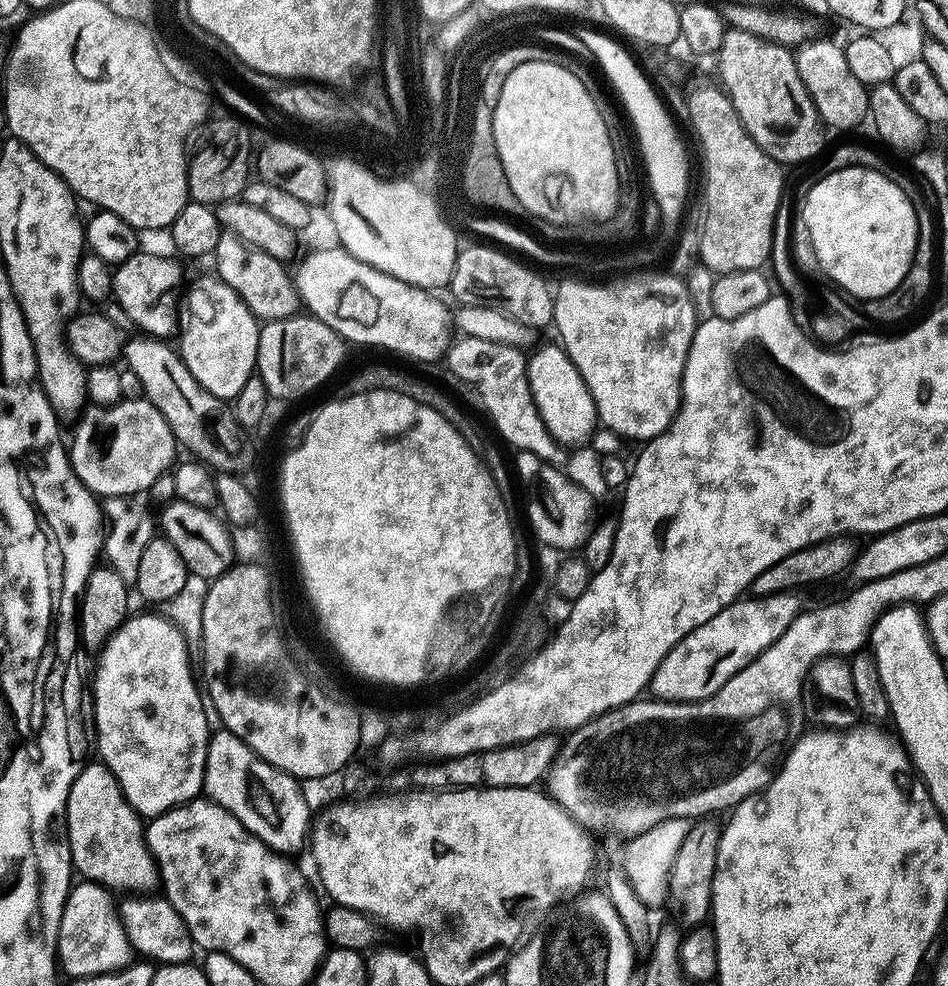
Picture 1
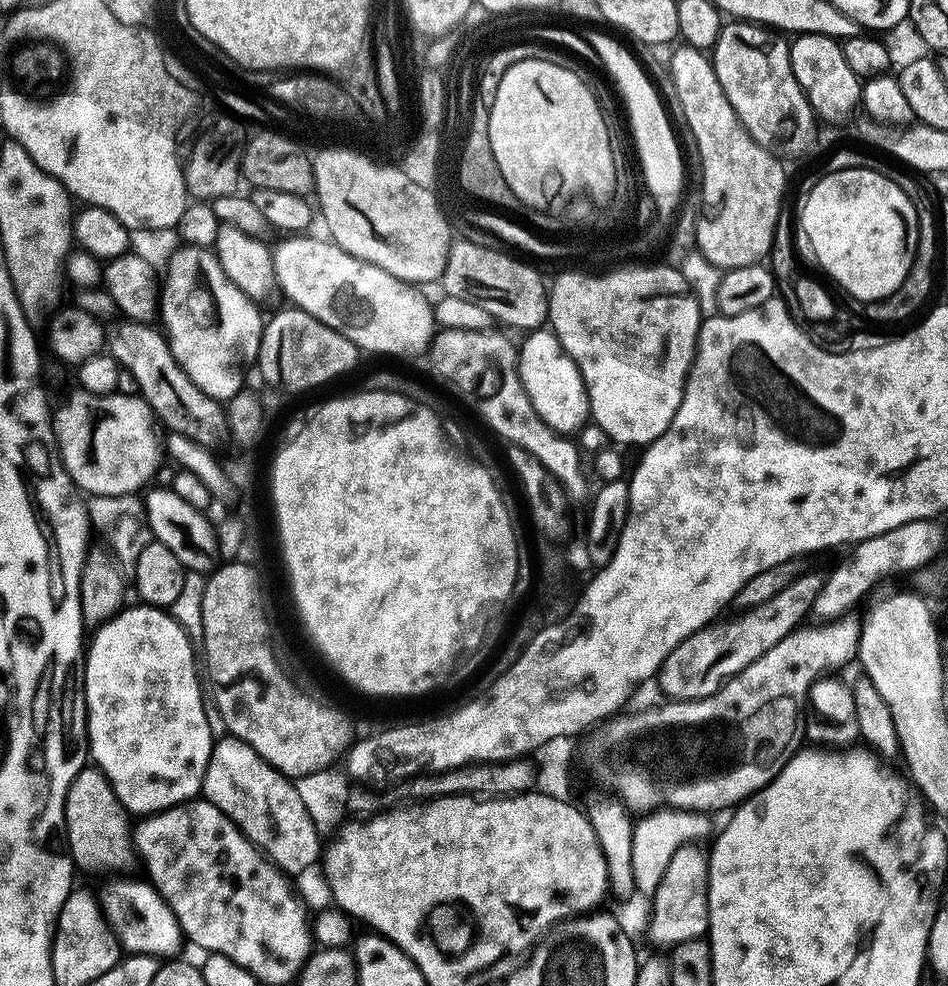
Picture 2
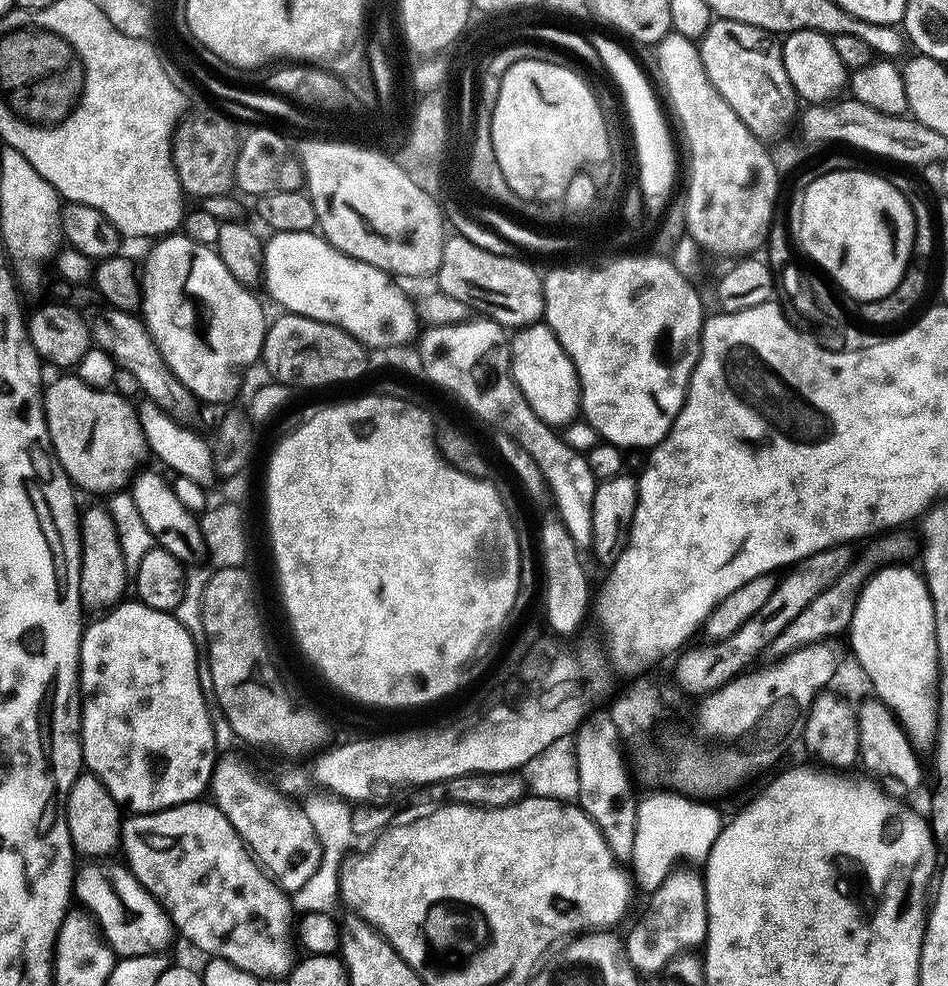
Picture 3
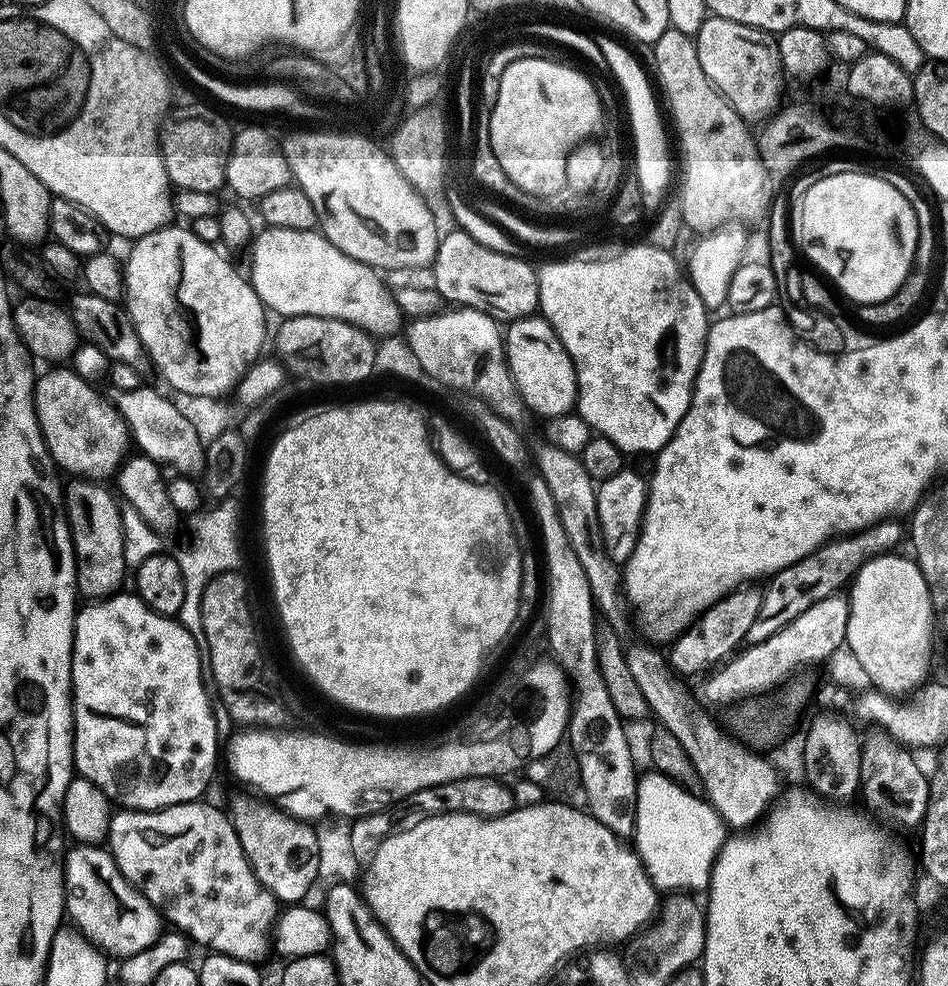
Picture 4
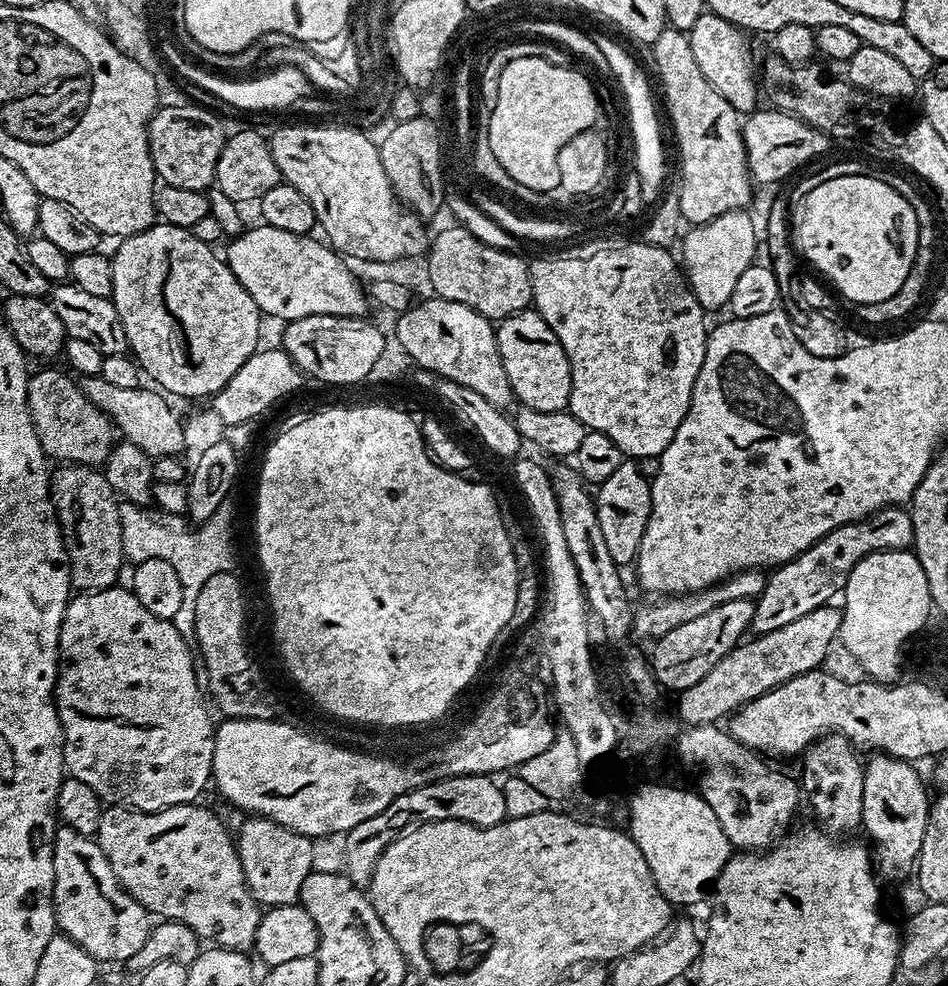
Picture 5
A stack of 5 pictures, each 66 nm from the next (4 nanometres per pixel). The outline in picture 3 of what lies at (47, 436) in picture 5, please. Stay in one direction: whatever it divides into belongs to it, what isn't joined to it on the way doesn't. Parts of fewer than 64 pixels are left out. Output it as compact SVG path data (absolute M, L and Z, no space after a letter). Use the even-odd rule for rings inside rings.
M60 374L42 395L52 448L77 489L112 492L137 475L139 464L150 451L131 399L119 396L115 390L92 388L76 374Z

